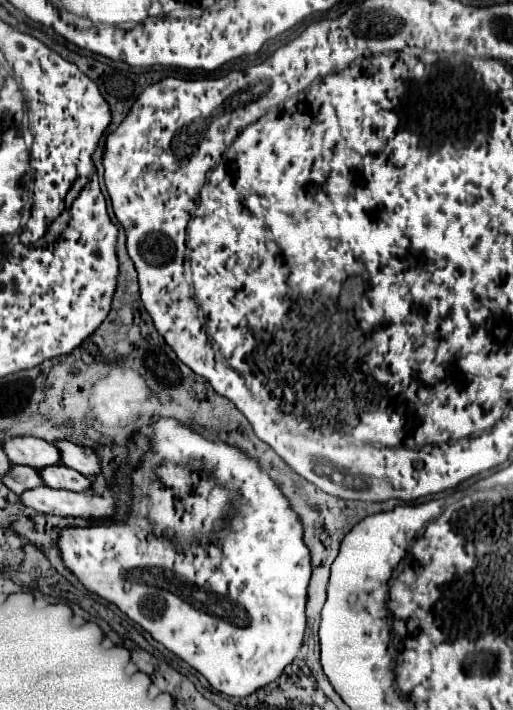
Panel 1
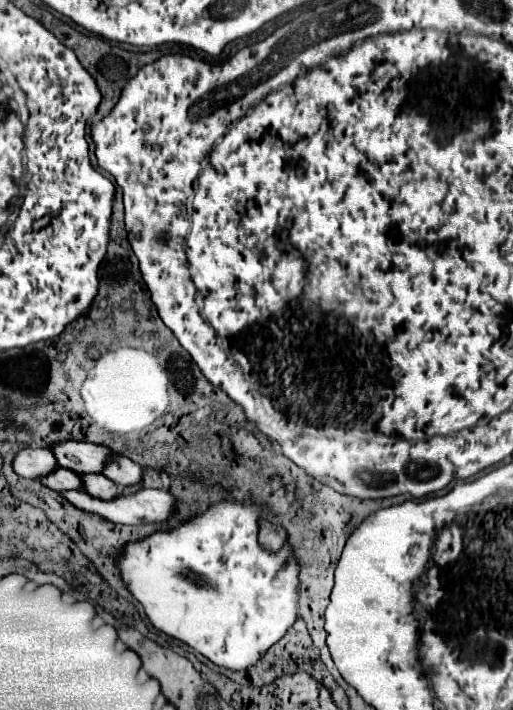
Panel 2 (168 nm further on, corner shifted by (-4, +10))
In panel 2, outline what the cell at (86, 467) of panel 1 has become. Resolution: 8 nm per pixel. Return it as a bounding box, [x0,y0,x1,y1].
[102,455,142,485]

